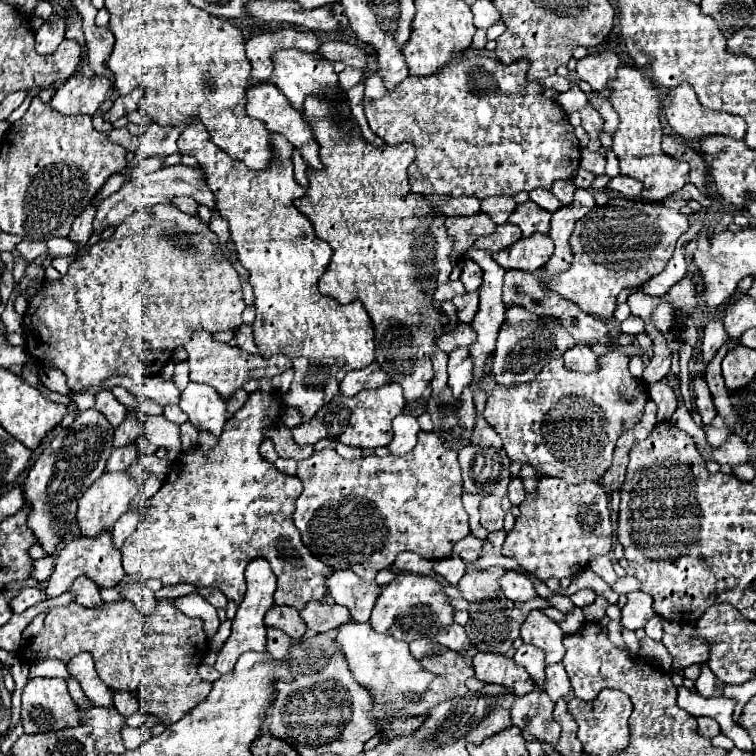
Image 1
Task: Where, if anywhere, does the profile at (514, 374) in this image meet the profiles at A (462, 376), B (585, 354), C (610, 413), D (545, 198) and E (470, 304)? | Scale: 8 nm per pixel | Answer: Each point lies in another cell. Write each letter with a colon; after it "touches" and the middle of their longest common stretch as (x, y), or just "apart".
A: apart
B: touches (567, 349)
C: touches (532, 379)
D: apart
E: apart

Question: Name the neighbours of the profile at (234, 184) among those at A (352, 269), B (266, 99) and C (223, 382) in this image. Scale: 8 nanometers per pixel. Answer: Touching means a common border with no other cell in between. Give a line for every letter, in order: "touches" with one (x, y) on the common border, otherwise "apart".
A: touches (327, 266)
B: touches (285, 138)
C: touches (275, 353)

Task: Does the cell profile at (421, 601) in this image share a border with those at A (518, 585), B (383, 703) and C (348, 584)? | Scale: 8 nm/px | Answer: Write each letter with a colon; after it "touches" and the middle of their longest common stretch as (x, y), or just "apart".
A: apart
B: touches (386, 633)
C: touches (373, 604)

